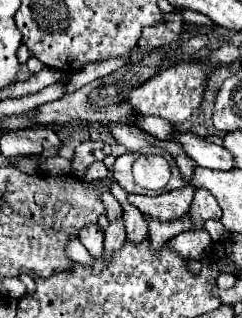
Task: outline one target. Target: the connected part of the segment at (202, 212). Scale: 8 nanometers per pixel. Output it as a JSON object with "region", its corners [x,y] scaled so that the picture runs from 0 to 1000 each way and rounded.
{"region":[[[806,594],[806,619],[781,651],[781,689],[798,701],[798,726],[839,720],[847,695],[913,689],[913,651],[897,645],[897,626],[855,594]]]}

